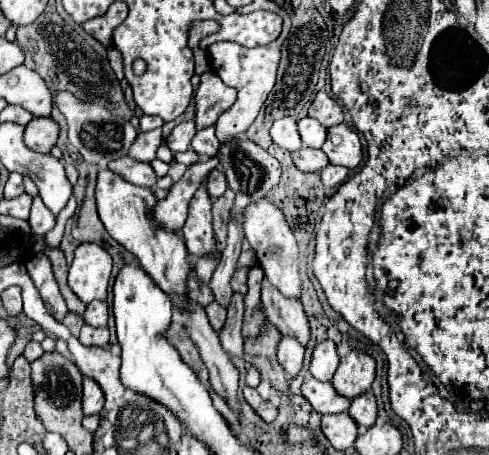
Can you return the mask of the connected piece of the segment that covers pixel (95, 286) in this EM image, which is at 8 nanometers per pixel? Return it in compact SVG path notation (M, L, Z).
M81 243L75 249L75 259L69 267L69 287L81 301L91 303L95 299L107 299L109 275L111 255L101 245Z

